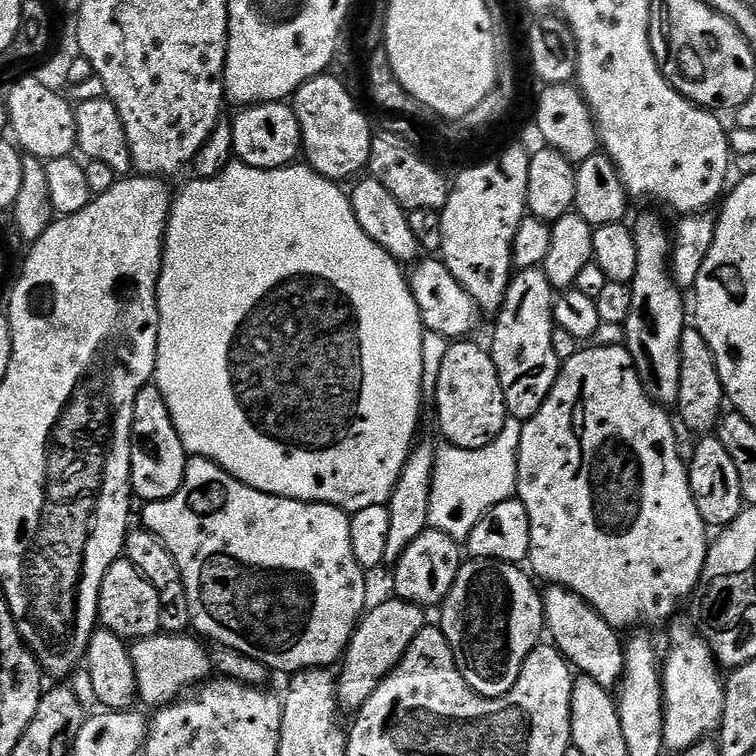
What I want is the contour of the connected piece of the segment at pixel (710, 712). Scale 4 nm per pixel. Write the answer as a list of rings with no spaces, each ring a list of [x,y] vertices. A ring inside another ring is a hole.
[[[688,628],[672,632],[668,657],[662,660],[662,709],[664,711],[664,748],[684,752],[703,736],[717,731],[724,713],[724,686],[721,669],[704,637]]]

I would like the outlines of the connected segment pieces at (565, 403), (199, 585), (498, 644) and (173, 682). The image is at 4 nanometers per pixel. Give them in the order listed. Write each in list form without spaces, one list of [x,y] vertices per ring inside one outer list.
[[[619,343],[609,348],[588,348],[578,350],[569,360],[563,361],[558,378],[550,390],[544,405],[520,429],[520,449],[516,459],[516,496],[526,506],[530,518],[530,550],[527,563],[537,577],[548,580],[549,585],[568,588],[575,596],[583,598],[606,623],[617,630],[639,620],[664,620],[680,604],[683,596],[691,597],[696,583],[704,569],[704,560],[710,547],[709,529],[692,498],[688,485],[688,469],[685,461],[680,461],[680,448],[676,445],[676,432],[672,420],[661,405],[654,403],[642,390],[642,382],[632,365],[627,347]]]
[[[192,456],[189,459],[182,486],[178,486],[178,494],[165,500],[153,500],[145,503],[143,527],[159,536],[161,542],[170,550],[178,570],[182,574],[182,582],[186,586],[186,598],[190,610],[190,624],[201,637],[209,636],[221,648],[233,648],[259,664],[265,664],[273,673],[288,672],[295,674],[306,668],[323,668],[332,666],[343,657],[352,633],[360,623],[365,611],[364,599],[368,596],[368,588],[364,585],[365,569],[354,558],[350,546],[350,516],[344,509],[333,504],[310,504],[306,500],[291,500],[285,496],[271,496],[262,490],[254,490],[249,484],[234,479],[225,468],[219,468],[213,460],[205,456]]]
[[[469,559],[461,563],[460,572],[439,609],[438,627],[454,654],[457,670],[477,694],[486,698],[498,698],[512,689],[514,682],[518,682],[518,674],[526,658],[541,643],[546,632],[541,593],[538,588],[536,592],[532,585],[533,577],[527,571],[524,573],[524,570],[514,564],[503,564],[501,560]]]
[[[157,634],[131,645],[132,665],[136,671],[136,690],[141,701],[163,706],[181,695],[187,684],[203,681],[210,672],[210,656],[192,634]]]

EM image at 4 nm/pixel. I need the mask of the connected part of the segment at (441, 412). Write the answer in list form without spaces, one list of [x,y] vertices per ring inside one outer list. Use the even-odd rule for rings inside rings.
[[[472,342],[449,343],[440,360],[440,373],[436,376],[436,420],[451,447],[478,450],[504,429],[510,417],[491,351],[468,343]]]

